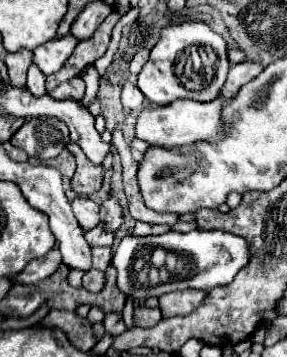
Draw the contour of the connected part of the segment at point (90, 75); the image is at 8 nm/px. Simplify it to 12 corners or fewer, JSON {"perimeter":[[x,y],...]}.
{"perimeter":[[86,66],[82,80],[86,84],[86,94],[82,104],[94,102],[98,92],[98,70]]}

